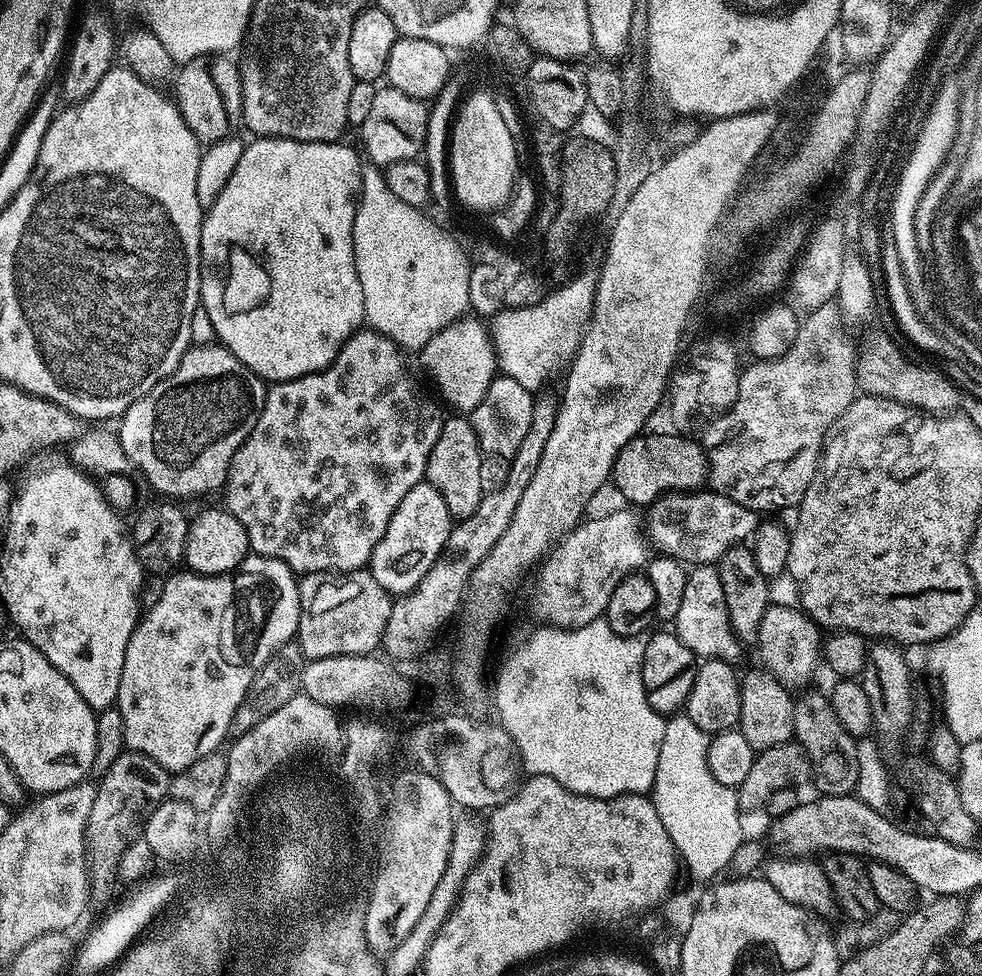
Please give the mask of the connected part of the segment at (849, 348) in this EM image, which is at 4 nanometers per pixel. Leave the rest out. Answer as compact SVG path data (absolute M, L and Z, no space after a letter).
M829 302L811 309L809 320L805 319L801 323L798 332L798 338L792 344L790 350L786 354L779 356L777 360L756 360L747 369L746 367L740 374L740 389L738 390L738 398L732 405L736 408L736 412L727 409L723 414L715 417L715 420L720 424L720 436L705 435L702 444L705 449L720 448L720 464L710 464L710 484L715 491L720 492L723 496L730 497L734 502L738 502L742 506L746 506L752 512L763 514L763 512L776 512L779 508L797 507L797 500L803 495L805 489L805 480L802 480L804 469L798 464L776 464L776 460L788 460L788 456L792 456L792 452L796 452L796 448L804 448L804 458L811 469L819 469L820 456L816 455L823 449L826 443L826 437L831 433L835 423L840 419L840 415L852 405L852 401L858 395L858 385L856 382L856 361L858 359L858 348L852 345L852 340L848 337L849 329L846 327L843 316L840 313L839 306L836 302Z

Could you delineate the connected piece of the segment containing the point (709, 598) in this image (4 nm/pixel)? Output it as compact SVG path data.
M697 564L689 571L686 578L686 591L682 594L682 603L674 621L674 631L676 637L698 658L732 662L742 651L742 645L730 626L730 614L726 610L726 594L722 594L722 578L716 564Z

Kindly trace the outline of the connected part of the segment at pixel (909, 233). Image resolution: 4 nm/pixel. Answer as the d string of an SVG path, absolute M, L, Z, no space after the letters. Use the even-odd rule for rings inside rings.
M945 75L939 82L944 85L943 92L934 92L931 97L936 106L932 107L931 119L924 127L923 136L920 136L920 143L915 146L916 152L914 154L907 154L904 164L904 169L900 172L900 181L896 184L896 193L892 196L892 240L890 246L894 250L898 250L898 262L903 270L908 271L909 279L912 280L916 289L919 289L920 274L919 268L916 268L920 263L920 251L918 250L918 242L914 238L914 214L918 210L918 202L922 198L924 191L929 183L931 183L936 172L945 165L948 159L948 154L952 145L956 142L956 131L959 128L960 122L960 103L962 102L962 90L957 89L957 83L953 82L948 75Z

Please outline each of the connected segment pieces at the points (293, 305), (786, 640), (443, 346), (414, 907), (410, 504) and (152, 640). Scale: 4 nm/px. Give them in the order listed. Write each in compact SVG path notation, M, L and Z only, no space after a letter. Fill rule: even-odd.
M256 138L245 147L230 182L222 186L222 194L205 211L202 238L200 239L200 302L214 322L216 340L229 352L233 352L252 373L265 382L279 382L302 378L324 369L340 351L352 333L365 323L362 282L358 282L358 270L354 262L354 218L360 191L362 156L345 142L302 142L279 138Z
M769 603L762 618L760 633L756 639L763 667L775 674L789 690L796 690L812 676L812 671L822 660L822 632L816 621L811 620L803 611L784 604Z
M463 316L448 324L418 354L441 396L453 407L453 411L462 414L470 414L477 408L498 374L491 333L486 324L470 317Z
M419 770L397 775L388 805L385 830L388 840L379 853L380 869L371 881L372 901L367 901L365 940L377 957L387 957L414 932L418 918L426 911L434 886L442 879L442 870L450 854L454 823L454 805L442 782Z
M421 482L398 502L398 510L390 518L390 526L386 526L386 534L374 546L370 561L370 571L378 586L382 586L390 594L411 592L422 582L426 570L440 556L446 546L448 536L454 527L454 518L450 510L446 510L446 502L442 502L442 494L434 490L434 486Z
M249 554L241 563L237 571L227 572L221 576L199 576L197 572L191 570L177 570L164 581L162 598L158 599L154 607L143 613L137 620L136 629L132 631L130 642L126 646L126 662L122 666L122 682L118 686L115 707L120 709L122 723L126 726L126 745L131 751L141 752L154 762L161 764L169 774L175 774L186 770L198 758L206 754L217 751L221 747L220 743L228 736L230 718L234 718L234 710L238 710L238 702L250 690L250 682L262 670L264 665L273 654L280 649L283 644L289 643L300 631L300 585L297 573L292 571L286 562L278 558L269 556L257 556Z

